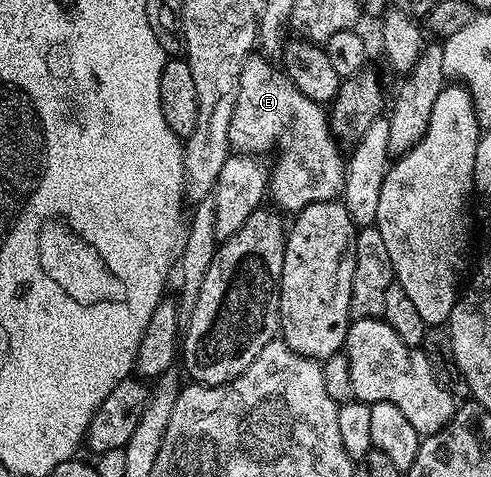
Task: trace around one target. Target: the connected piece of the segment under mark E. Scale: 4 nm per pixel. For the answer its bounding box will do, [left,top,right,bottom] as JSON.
[228,55,346,215]

